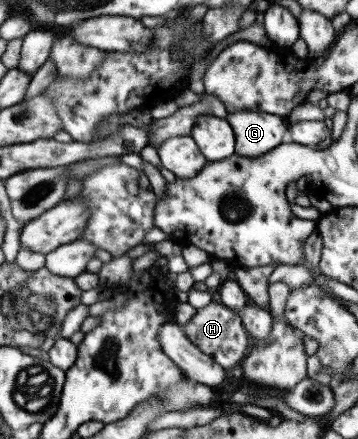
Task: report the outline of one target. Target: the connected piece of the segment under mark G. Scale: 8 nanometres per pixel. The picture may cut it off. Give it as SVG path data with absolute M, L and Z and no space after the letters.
M257 110L229 113L224 119L234 134L234 153L257 158L282 143L287 120Z

